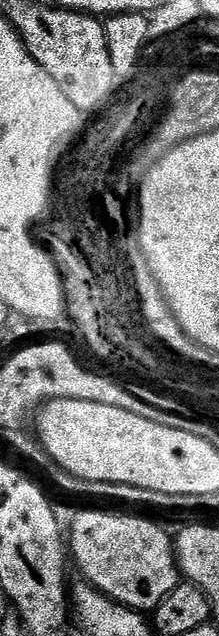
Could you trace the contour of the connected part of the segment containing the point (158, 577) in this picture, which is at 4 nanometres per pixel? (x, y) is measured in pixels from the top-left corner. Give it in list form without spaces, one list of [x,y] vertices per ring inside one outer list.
[[[100,508],[104,510],[80,510],[72,518],[72,538],[70,534],[70,554],[80,561],[80,570],[85,574],[87,585],[93,586],[96,590],[100,590],[107,598],[112,598],[120,606],[127,606],[129,610],[137,612],[151,612],[158,608],[158,604],[162,604],[162,600],[166,600],[166,596],[170,596],[170,592],[174,592],[174,588],[179,586],[182,581],[179,565],[176,561],[176,548],[174,545],[173,535],[167,534],[162,527],[156,522],[151,522],[148,518],[139,518],[139,513],[128,512],[132,514],[115,514],[115,509]]]

